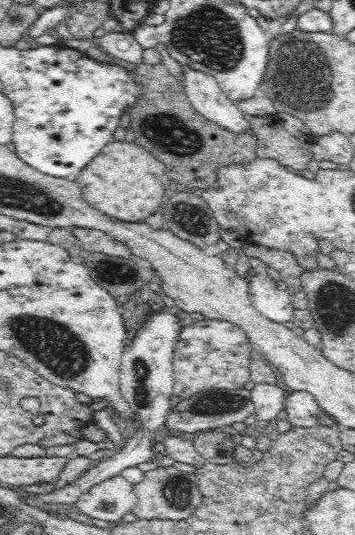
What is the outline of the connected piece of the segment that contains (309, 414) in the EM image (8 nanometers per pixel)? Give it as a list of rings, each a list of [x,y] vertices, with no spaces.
[[[286,392],[281,417],[291,426],[309,428],[323,421],[323,413],[318,409],[309,393]]]

